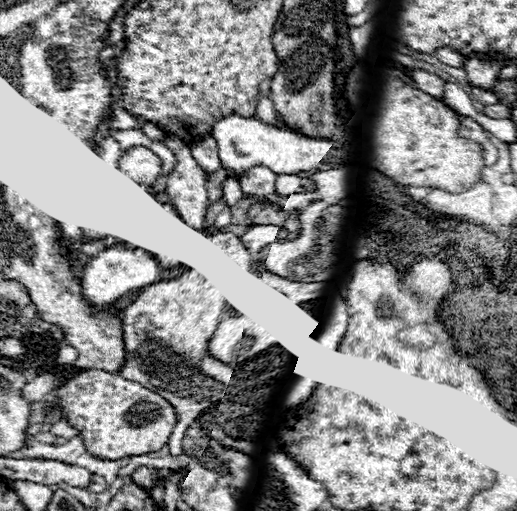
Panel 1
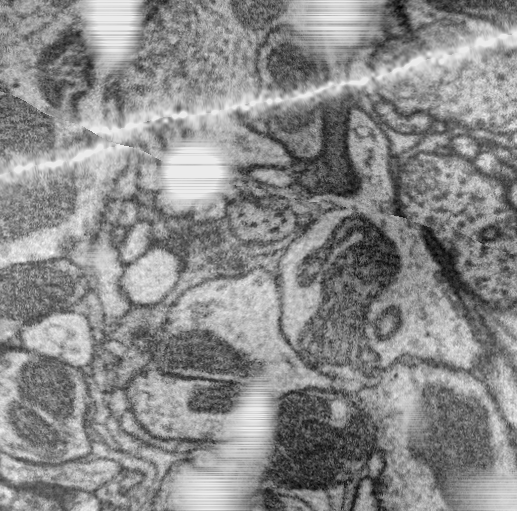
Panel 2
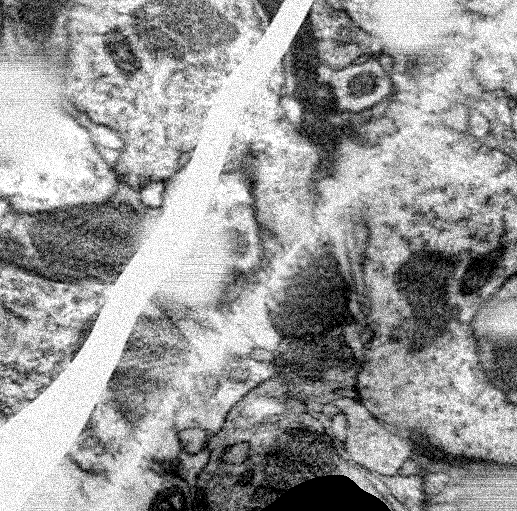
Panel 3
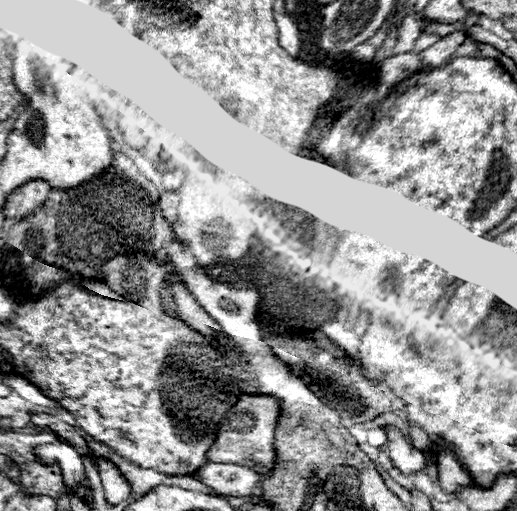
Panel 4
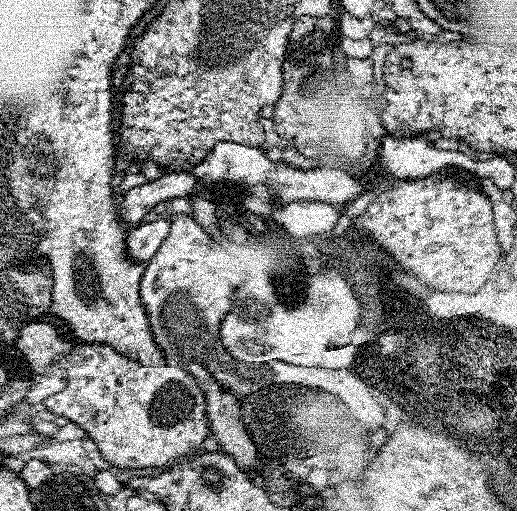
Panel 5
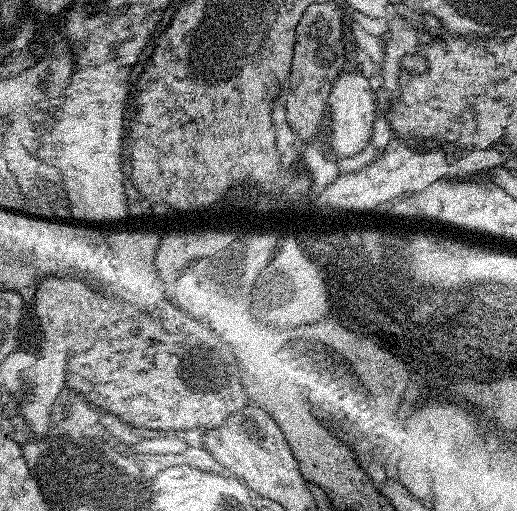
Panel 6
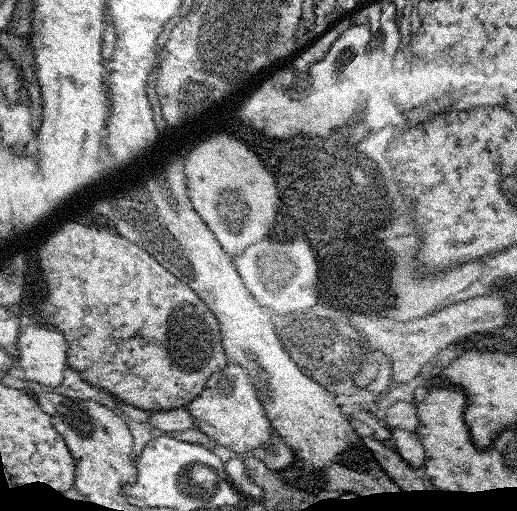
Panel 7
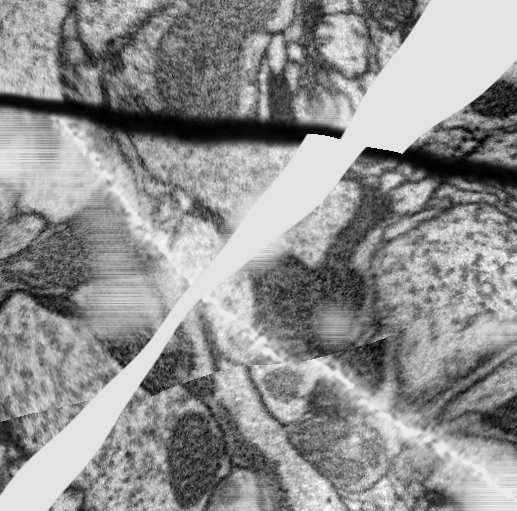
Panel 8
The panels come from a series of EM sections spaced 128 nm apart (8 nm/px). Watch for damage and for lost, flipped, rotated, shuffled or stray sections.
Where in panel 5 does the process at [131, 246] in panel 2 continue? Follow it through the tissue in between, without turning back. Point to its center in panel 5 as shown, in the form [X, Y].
[137, 203]

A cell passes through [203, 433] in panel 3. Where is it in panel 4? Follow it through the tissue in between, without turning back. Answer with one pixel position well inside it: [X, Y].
[227, 478]

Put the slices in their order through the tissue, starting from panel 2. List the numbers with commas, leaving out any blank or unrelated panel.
2, 1, 5, 6, 7, 8, 4, 3

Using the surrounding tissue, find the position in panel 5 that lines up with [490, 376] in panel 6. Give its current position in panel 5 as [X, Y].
[485, 424]

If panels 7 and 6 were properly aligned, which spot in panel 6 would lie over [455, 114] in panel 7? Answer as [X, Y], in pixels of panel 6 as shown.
[443, 192]

